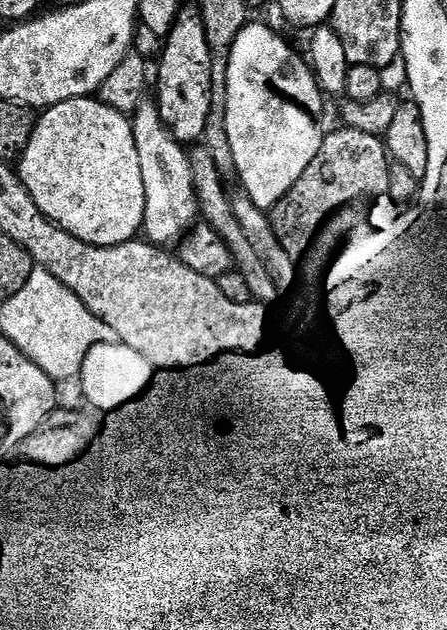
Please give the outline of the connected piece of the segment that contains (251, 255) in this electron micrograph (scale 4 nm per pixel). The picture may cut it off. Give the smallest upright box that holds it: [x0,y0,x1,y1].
[190,144,279,304]

